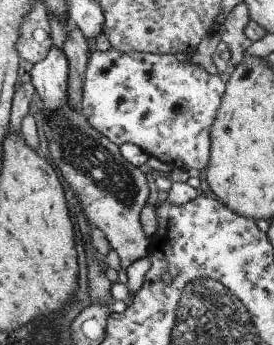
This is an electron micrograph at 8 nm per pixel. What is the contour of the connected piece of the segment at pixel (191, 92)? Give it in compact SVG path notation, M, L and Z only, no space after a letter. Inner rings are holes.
M111 49L107 52L96 51L91 54L88 59L88 64L85 70L85 79L82 93L82 107L80 113L88 119L89 125L95 128L101 135L107 136L109 141L120 146L122 143L134 143L142 149L149 157L156 157L159 161L169 163L173 167L179 169L205 169L210 162L210 129L214 122L217 110L219 109L222 95L225 91L225 84L215 75L208 75L203 68L198 65L188 63L179 63L175 56L170 54L148 54L139 52L120 52L116 49Z

